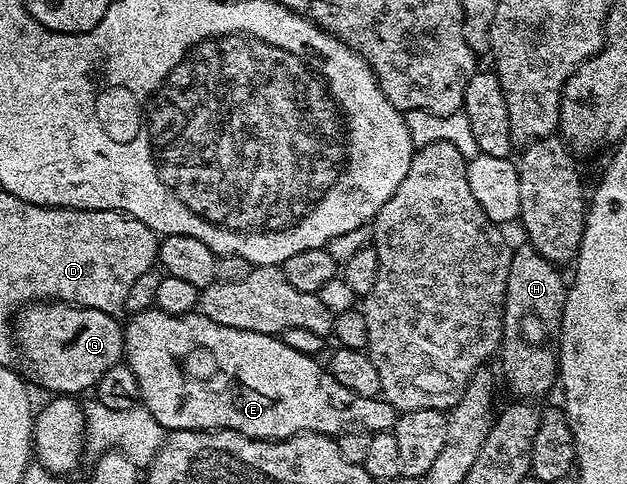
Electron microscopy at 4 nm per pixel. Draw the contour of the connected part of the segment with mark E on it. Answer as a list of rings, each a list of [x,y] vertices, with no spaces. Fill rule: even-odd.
[[[154,305],[147,311],[132,314],[126,320],[123,329],[123,353],[127,366],[133,369],[139,382],[139,397],[142,406],[147,407],[149,413],[153,413],[153,417],[157,417],[157,421],[167,433],[173,431],[236,431],[250,439],[288,439],[294,435],[301,435],[305,431],[311,431],[315,435],[338,437],[358,427],[368,433],[391,431],[397,418],[395,407],[389,405],[386,399],[361,397],[357,393],[345,389],[345,385],[341,385],[341,381],[334,379],[326,366],[319,367],[320,360],[318,358],[291,349],[289,345],[283,343],[280,336],[231,329],[229,325],[217,325],[217,321],[209,321],[209,317],[198,313],[170,315],[165,311],[160,311]]]

